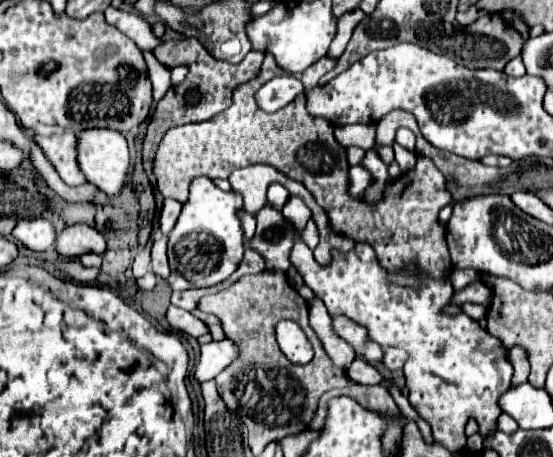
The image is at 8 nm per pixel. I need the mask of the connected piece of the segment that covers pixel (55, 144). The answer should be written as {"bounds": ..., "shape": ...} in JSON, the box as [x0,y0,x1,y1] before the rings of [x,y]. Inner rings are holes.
{"bounds":[35,130,85,186],"shape":[[[67,130],[53,136],[35,136],[35,142],[43,148],[45,156],[51,160],[59,176],[69,186],[85,184],[85,176],[77,164],[77,134]]]}

